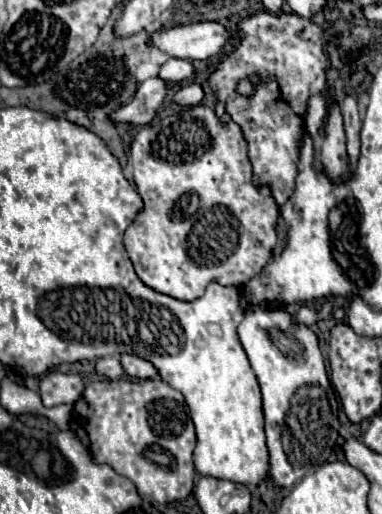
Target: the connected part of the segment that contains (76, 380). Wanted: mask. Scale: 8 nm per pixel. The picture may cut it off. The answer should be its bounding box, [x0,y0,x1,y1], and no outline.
[41,370,83,408]

